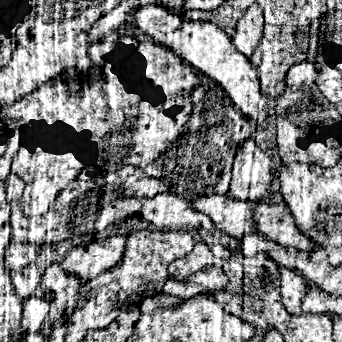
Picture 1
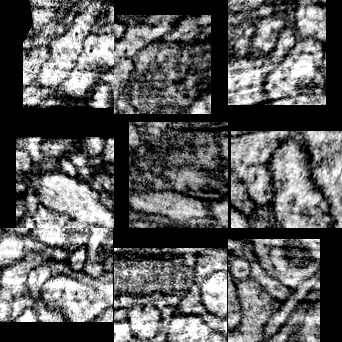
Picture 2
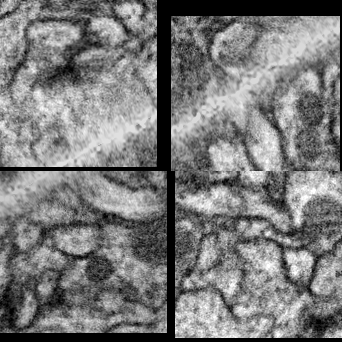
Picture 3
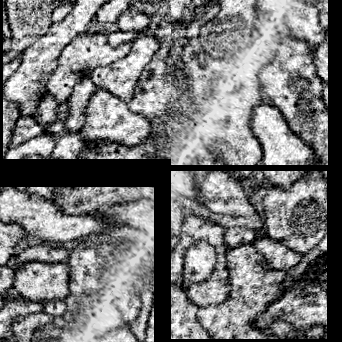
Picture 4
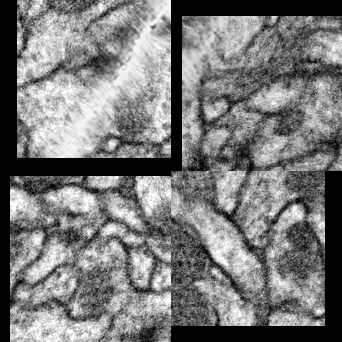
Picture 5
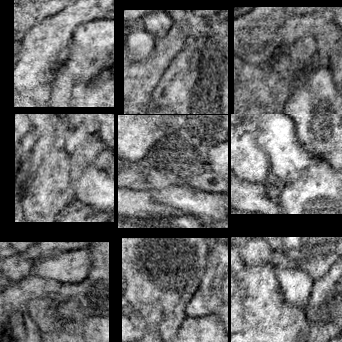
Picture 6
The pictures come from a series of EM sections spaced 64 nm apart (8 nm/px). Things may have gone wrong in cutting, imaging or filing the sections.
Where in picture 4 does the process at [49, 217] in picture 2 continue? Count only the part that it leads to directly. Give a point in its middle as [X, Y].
[0, 237]

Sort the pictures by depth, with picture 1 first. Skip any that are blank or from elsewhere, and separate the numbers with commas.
1, 5, 3, 6, 4, 2

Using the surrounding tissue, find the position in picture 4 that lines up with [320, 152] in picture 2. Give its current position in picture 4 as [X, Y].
[297, 117]

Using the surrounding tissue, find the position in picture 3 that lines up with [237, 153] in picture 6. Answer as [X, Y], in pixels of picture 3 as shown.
[234, 166]

